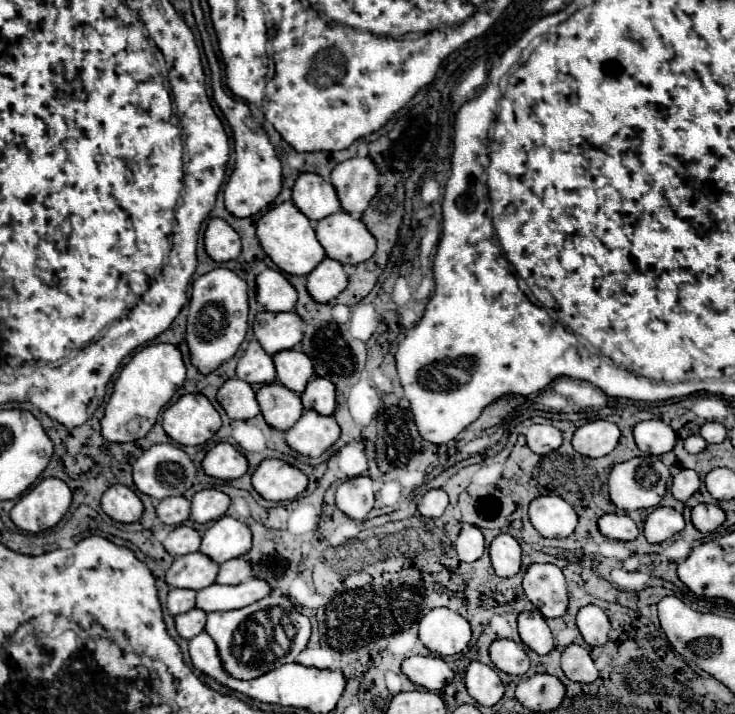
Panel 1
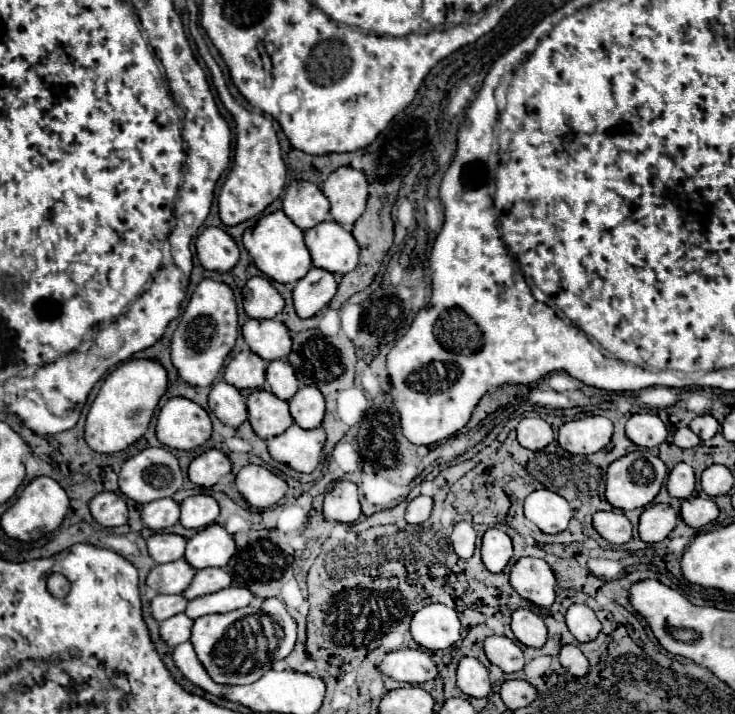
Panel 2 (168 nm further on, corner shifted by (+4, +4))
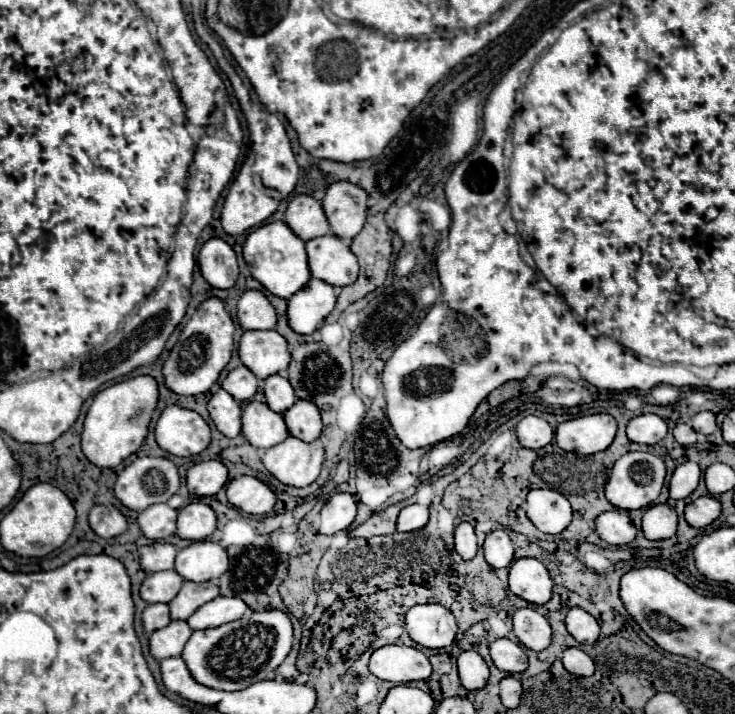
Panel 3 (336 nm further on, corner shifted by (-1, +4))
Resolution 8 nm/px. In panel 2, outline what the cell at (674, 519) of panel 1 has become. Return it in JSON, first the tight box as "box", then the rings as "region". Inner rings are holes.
{"box":[639,504,677,544],"region":[[[649,504],[639,518],[639,538],[647,544],[655,544],[667,538],[675,528],[677,514],[669,504]]]}

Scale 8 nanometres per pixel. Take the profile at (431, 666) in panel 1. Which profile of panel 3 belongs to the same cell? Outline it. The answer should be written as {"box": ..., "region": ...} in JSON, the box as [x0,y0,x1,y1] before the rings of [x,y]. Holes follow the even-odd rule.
{"box":[370,646,432,684],"region":[[[382,646],[374,650],[370,658],[370,672],[380,680],[402,684],[412,680],[428,680],[432,666],[428,656],[418,648]]]}

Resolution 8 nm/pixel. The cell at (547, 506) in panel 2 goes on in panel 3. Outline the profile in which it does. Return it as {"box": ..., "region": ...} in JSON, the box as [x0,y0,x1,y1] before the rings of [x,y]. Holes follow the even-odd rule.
{"box":[526,490,572,534],"region":[[[530,490],[526,514],[540,532],[560,534],[572,520],[572,506],[568,498],[556,490]]]}

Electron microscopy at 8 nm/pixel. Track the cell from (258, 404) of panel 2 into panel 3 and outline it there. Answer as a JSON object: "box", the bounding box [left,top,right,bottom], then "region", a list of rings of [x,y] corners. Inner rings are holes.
{"box":[242,402,290,450],"region":[[[248,402],[244,406],[242,434],[258,450],[276,446],[290,436],[284,416],[270,410],[266,402]]]}

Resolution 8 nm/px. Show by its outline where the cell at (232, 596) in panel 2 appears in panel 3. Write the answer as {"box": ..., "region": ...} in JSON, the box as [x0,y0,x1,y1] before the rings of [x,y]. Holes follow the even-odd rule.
{"box":[188,596,248,630],"region":[[[218,596],[204,606],[200,606],[190,618],[188,624],[192,630],[204,630],[210,626],[220,626],[232,620],[238,620],[248,610],[246,602],[238,596]]]}

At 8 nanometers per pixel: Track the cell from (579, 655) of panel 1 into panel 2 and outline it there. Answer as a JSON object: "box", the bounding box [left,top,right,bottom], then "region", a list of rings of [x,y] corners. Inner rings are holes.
{"box":[559,646,589,676],"region":[[[563,646],[559,660],[561,660],[561,666],[569,674],[573,674],[573,676],[585,676],[587,674],[589,660],[585,658],[585,654],[577,646]]]}

